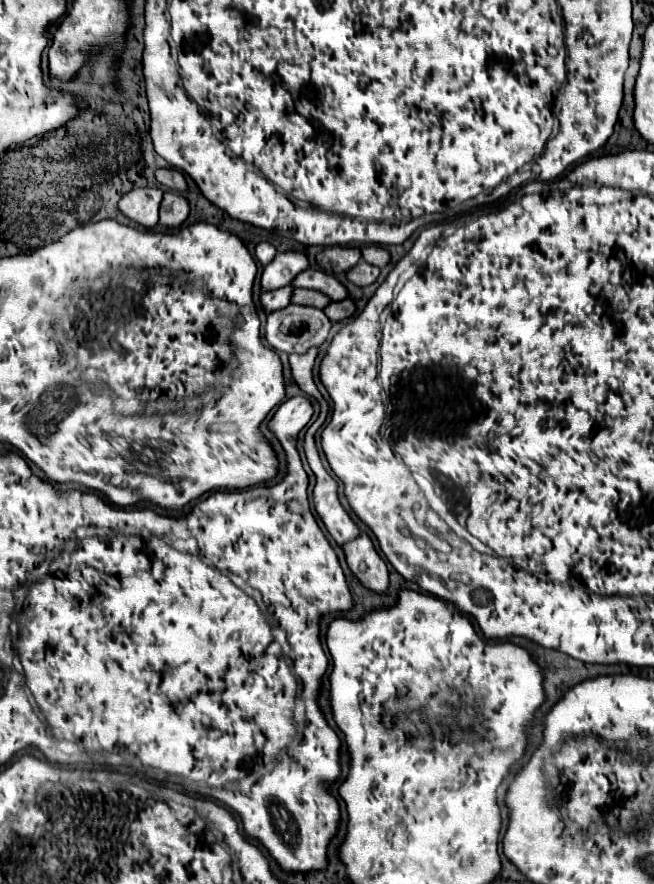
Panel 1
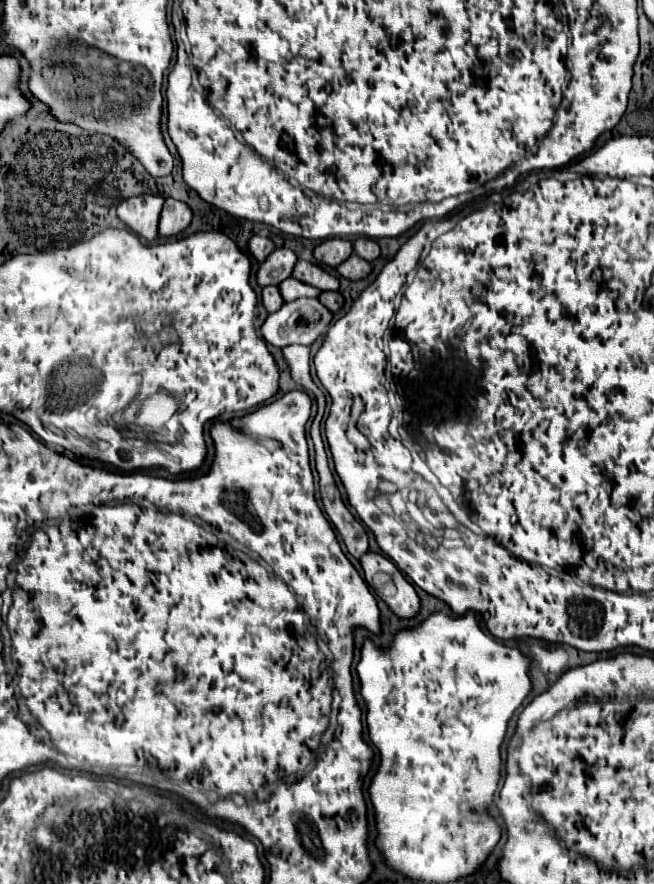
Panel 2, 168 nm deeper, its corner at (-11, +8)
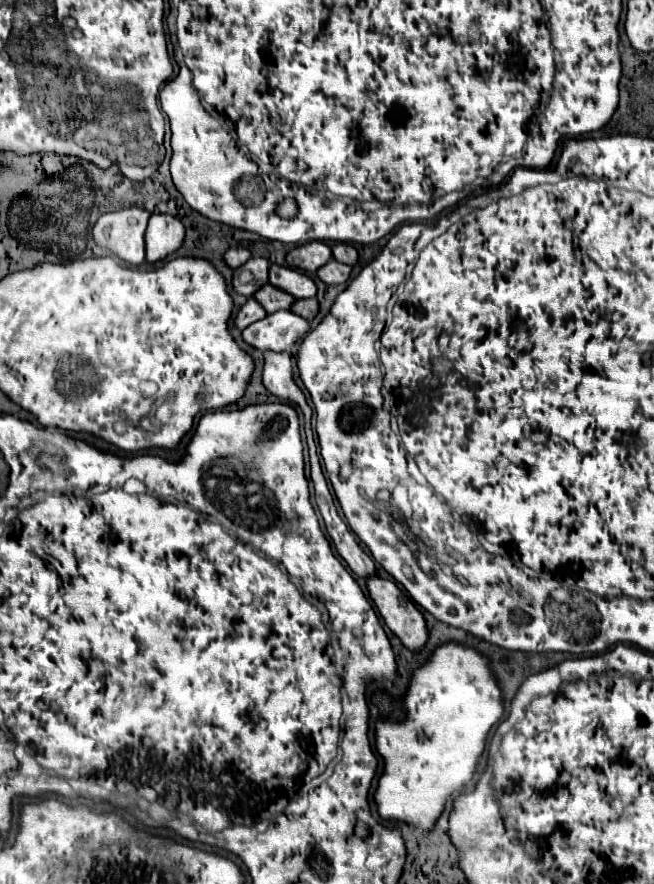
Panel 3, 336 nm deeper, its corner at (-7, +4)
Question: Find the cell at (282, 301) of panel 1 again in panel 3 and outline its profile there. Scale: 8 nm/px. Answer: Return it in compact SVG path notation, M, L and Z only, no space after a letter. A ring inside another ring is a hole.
M249 298L247 304L237 312L237 318L235 318L235 326L239 330L247 328L249 324L257 322L257 320L263 320L267 316L267 312L263 312L263 306L259 306L259 302L255 302L255 298Z

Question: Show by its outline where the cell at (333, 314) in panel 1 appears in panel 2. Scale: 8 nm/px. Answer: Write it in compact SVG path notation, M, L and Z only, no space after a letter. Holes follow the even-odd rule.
M321 292L319 302L323 302L331 312L337 312L343 306L343 296L339 292Z

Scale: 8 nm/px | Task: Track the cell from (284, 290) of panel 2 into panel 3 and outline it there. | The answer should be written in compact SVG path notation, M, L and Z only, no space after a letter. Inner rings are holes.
M265 284L263 288L259 288L255 292L255 298L263 304L263 308L269 314L283 310L283 308L291 308L291 302L295 302L295 298L291 298L291 294L283 294L283 290L275 290L275 286L271 286L271 284Z

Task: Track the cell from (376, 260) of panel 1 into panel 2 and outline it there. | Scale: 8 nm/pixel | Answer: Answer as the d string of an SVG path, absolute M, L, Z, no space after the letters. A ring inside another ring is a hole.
M357 238L355 242L353 242L353 252L359 256L359 258L363 258L363 260L367 260L367 262L373 262L377 256L379 256L379 246L377 246L377 242L375 240L371 240L371 238Z

